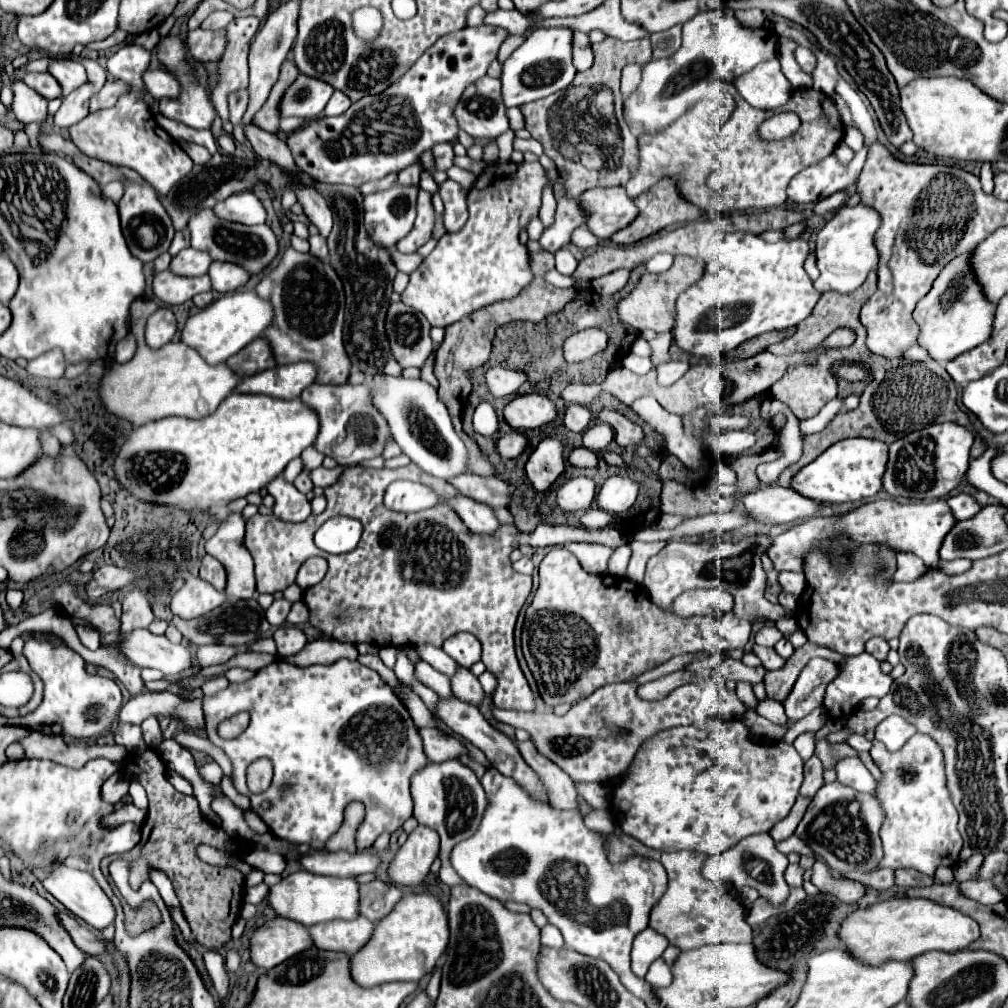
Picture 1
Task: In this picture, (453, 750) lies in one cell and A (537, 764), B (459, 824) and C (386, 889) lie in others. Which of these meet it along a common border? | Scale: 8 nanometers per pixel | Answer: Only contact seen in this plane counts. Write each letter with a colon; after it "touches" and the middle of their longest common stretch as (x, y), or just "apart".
A: apart
B: touches (443, 761)
C: apart

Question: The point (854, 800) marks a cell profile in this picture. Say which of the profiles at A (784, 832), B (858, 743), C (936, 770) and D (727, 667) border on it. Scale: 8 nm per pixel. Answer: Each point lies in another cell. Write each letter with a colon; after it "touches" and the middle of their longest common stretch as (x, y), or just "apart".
A: touches (802, 816)
B: apart
C: touches (879, 829)
D: apart

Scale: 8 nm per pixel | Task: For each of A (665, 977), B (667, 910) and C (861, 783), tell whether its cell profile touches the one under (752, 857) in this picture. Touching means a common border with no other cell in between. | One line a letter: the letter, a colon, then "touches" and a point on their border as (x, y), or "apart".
A: apart
B: touches (702, 872)
C: apart

